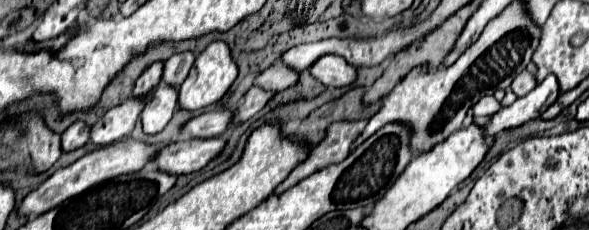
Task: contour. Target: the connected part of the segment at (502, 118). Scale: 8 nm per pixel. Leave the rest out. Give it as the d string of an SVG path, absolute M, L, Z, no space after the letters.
M551 74L547 76L543 82L539 82L527 96L517 98L511 106L501 108L491 122L485 126L487 136L495 136L499 134L503 128L515 128L521 126L527 120L539 118L557 98L559 98L561 90L559 90L559 82L557 78Z

